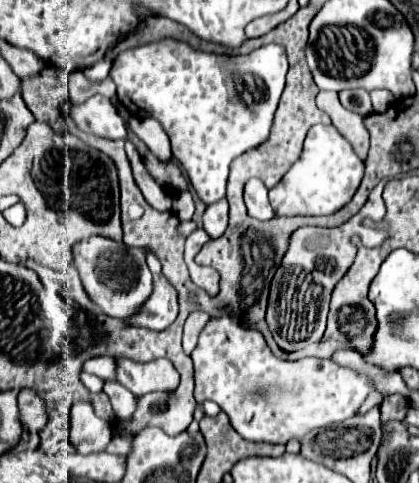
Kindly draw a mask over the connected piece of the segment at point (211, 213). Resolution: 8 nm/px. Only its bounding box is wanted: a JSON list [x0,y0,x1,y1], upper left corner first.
[204,199,228,239]

